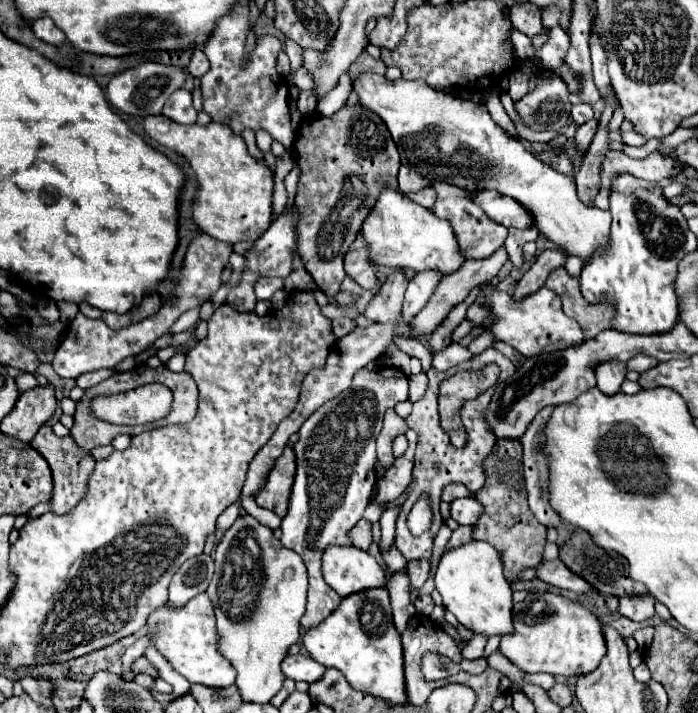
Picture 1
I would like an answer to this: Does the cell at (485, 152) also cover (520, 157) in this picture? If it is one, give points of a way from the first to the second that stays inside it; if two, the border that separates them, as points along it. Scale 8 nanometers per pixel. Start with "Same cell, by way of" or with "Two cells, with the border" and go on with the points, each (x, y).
Same cell, by way of (497, 153)

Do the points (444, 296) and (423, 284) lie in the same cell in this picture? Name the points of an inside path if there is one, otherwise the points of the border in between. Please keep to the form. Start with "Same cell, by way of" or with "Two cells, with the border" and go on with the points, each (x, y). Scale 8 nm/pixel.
Two cells, with the border (411, 323), (413, 317), (416, 317), (422, 311), (422, 308), (426, 306), (432, 294), (436, 291), (443, 275)

